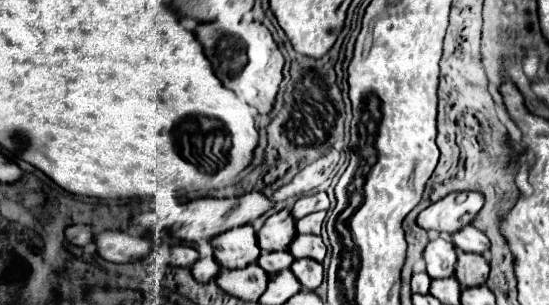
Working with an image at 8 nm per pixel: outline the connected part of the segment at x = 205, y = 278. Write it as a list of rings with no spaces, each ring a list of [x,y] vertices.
[[[212,256],[198,258],[198,262],[194,262],[194,266],[192,266],[192,276],[198,282],[210,282],[216,278],[218,272],[220,272],[220,266],[218,266],[218,262],[214,262]]]

